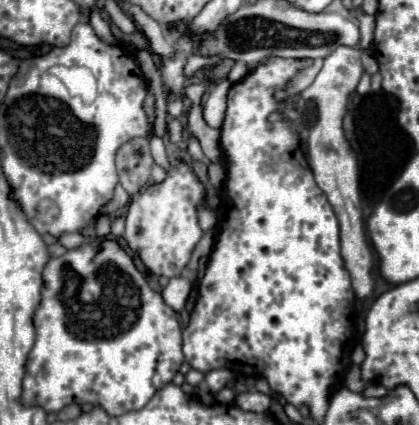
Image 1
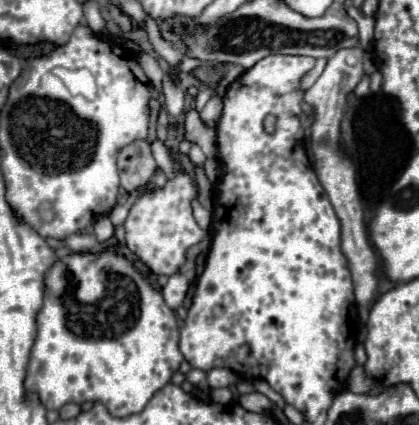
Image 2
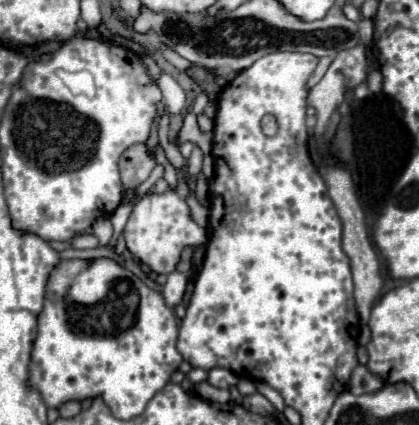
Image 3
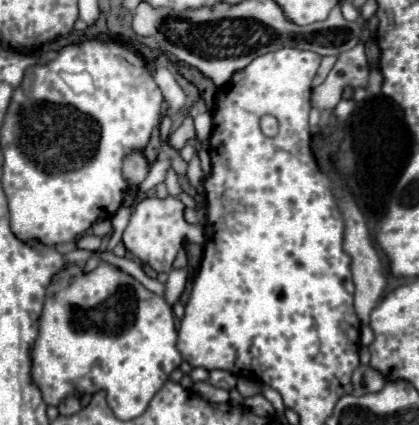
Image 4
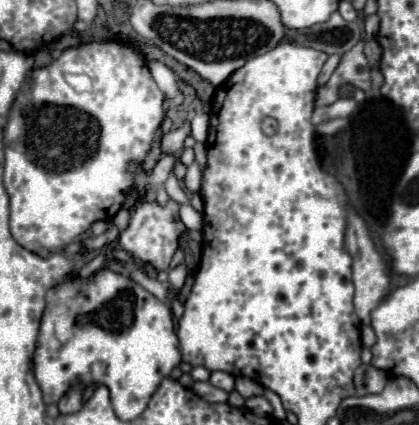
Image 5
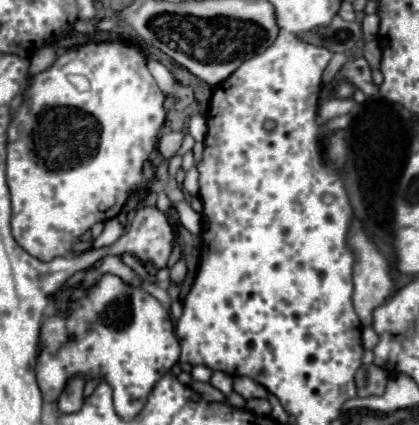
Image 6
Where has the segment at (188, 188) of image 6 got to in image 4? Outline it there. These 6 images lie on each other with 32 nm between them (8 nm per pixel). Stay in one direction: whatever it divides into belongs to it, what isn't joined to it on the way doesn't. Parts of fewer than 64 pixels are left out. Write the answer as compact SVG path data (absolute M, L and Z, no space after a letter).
M194 156L194 160L188 164L188 172L186 172L186 178L188 178L188 184L192 188L198 188L202 178L204 178L204 172L200 168L200 162L198 162L198 156Z

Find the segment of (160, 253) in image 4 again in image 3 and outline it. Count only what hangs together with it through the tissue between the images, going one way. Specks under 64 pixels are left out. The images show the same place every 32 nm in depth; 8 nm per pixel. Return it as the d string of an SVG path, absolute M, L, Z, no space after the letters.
M180 180L174 192L166 190L166 194L146 194L140 198L128 218L128 230L124 230L128 250L148 264L156 274L170 274L186 246L198 246L206 242L206 232L190 218L190 210L186 206L188 194L190 190L186 182Z

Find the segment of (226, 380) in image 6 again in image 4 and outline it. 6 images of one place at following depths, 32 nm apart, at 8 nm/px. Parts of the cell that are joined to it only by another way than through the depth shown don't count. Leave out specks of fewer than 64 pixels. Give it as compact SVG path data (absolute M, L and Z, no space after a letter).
M212 370L208 382L216 388L224 388L224 390L232 390L236 386L236 376L226 372L226 370Z

